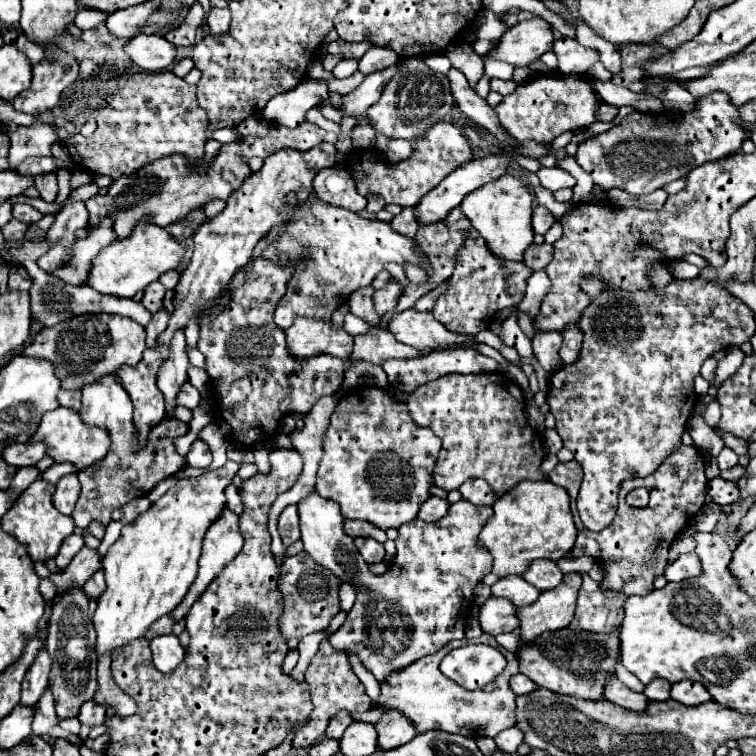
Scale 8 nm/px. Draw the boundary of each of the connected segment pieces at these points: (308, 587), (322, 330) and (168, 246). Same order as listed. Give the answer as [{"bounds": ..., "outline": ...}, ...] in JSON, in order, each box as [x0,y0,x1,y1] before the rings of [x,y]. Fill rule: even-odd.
[{"bounds":[278,552,340,640],"outline":[[[306,552],[286,558],[282,564],[282,574],[278,580],[278,590],[284,600],[284,612],[278,620],[278,628],[286,640],[296,638],[300,640],[306,634],[320,632],[328,628],[330,620],[340,612],[340,602],[338,602],[338,586],[340,580],[332,576],[326,568],[316,564]]]},{"bounds":[286,316,352,360],"outline":[[[304,316],[294,320],[286,332],[286,340],[298,360],[306,360],[318,352],[328,352],[346,360],[352,350],[352,336],[344,328],[334,328],[330,320],[308,320]]]},{"bounds":[86,222,186,298],"outline":[[[140,222],[128,238],[112,242],[94,258],[94,264],[86,278],[86,286],[94,288],[100,294],[132,298],[150,282],[158,280],[160,274],[174,270],[184,260],[184,252],[186,250],[178,242],[174,242],[164,228],[152,222]]]}]

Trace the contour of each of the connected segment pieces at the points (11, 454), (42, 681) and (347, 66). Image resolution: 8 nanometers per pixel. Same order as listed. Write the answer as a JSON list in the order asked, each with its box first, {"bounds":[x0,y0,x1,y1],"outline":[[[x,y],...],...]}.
[{"bounds":[2,442,46,468],"outline":[[[42,442],[38,444],[10,444],[4,448],[2,458],[14,466],[14,468],[24,468],[24,466],[36,466],[38,460],[42,460],[46,454],[46,446]]]},{"bounds":[20,648,50,706],"outline":[[[46,648],[40,650],[38,658],[34,660],[34,664],[28,668],[26,678],[22,682],[22,698],[20,698],[20,706],[36,706],[38,698],[42,696],[42,692],[48,686],[48,674],[50,674],[50,656],[46,652]]]},{"bounds":[332,60,358,79],"outline":[[[342,60],[332,71],[335,79],[344,79],[351,76],[358,68],[358,60]]]}]

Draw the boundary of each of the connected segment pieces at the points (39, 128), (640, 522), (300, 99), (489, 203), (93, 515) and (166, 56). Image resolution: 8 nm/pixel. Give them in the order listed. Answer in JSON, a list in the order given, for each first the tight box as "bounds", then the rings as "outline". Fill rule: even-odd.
[{"bounds":[8,116,60,168],"outline":[[[34,116],[32,126],[20,126],[16,132],[10,134],[12,146],[8,160],[12,168],[16,168],[28,156],[52,156],[52,144],[58,144],[60,138],[52,124],[44,122],[40,116]]]},{"bounds":[548,446,706,596],"outline":[[[680,446],[678,452],[666,458],[666,462],[650,476],[636,480],[625,480],[618,494],[618,508],[616,518],[612,524],[600,532],[590,532],[578,518],[576,512],[576,494],[582,482],[582,466],[572,460],[558,464],[550,474],[548,480],[562,486],[570,496],[572,514],[578,526],[576,546],[572,550],[574,556],[592,556],[606,568],[606,578],[602,580],[602,588],[610,588],[622,592],[626,596],[634,594],[648,594],[654,590],[654,578],[662,576],[668,564],[668,548],[676,540],[676,536],[692,522],[692,518],[704,506],[704,492],[706,492],[706,474],[704,474],[706,456],[694,446]],[[637,487],[650,490],[650,504],[646,508],[630,508],[626,506],[625,496]]]},{"bounds":[262,80,328,128],"outline":[[[304,80],[294,90],[274,96],[262,110],[262,118],[272,124],[282,124],[296,128],[304,122],[304,114],[328,100],[328,90],[324,80]]]},{"bounds":[462,174,534,262],"outline":[[[510,174],[500,176],[496,182],[490,182],[474,192],[470,192],[462,202],[464,214],[470,218],[472,228],[480,232],[480,236],[486,240],[486,246],[490,252],[504,260],[522,262],[524,250],[532,244],[534,232],[532,232],[532,194],[528,192],[528,186],[522,184],[520,178],[514,178]]]},{"bounds":[72,374,188,530],"outline":[[[116,374],[102,376],[98,380],[94,380],[94,384],[86,384],[82,388],[80,416],[82,416],[84,424],[106,428],[110,434],[110,440],[112,440],[110,452],[106,454],[104,460],[78,472],[78,480],[82,484],[82,494],[72,512],[72,518],[74,518],[76,526],[82,530],[88,528],[88,524],[94,520],[98,520],[102,526],[108,526],[112,510],[116,510],[118,506],[122,506],[138,496],[146,496],[160,480],[174,476],[184,466],[184,458],[176,454],[174,442],[172,442],[176,436],[186,434],[186,428],[188,428],[178,418],[164,418],[158,426],[152,428],[152,432],[148,436],[148,446],[142,450],[136,450],[138,442],[134,438],[134,424],[132,424],[132,416],[130,416],[130,396],[122,388]]]},{"bounds":[124,34,178,72],"outline":[[[138,34],[124,46],[124,50],[134,64],[138,64],[148,72],[168,70],[178,56],[176,46],[170,44],[164,36],[156,36],[156,34],[154,36]]]}]

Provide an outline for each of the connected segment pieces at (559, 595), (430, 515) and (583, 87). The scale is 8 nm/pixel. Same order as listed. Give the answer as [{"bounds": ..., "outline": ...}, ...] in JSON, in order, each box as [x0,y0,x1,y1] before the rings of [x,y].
[{"bounds":[516,574,582,644],"outline":[[[566,574],[560,586],[542,592],[534,604],[518,608],[516,612],[520,620],[520,640],[526,644],[534,644],[534,640],[542,632],[568,628],[574,618],[576,594],[580,590],[580,584],[582,580],[578,574]]]},{"bounds":[418,496,450,522],"outline":[[[432,496],[430,500],[426,500],[426,504],[422,504],[422,508],[418,512],[418,518],[426,520],[426,522],[436,522],[436,520],[440,520],[448,512],[448,506],[450,506],[448,500]]]},{"bounds":[494,78,600,144],"outline":[[[534,78],[528,86],[518,86],[506,96],[494,112],[502,120],[502,126],[516,140],[542,140],[552,144],[556,136],[574,128],[588,128],[596,118],[600,98],[594,92],[590,80],[584,78]]]}]

